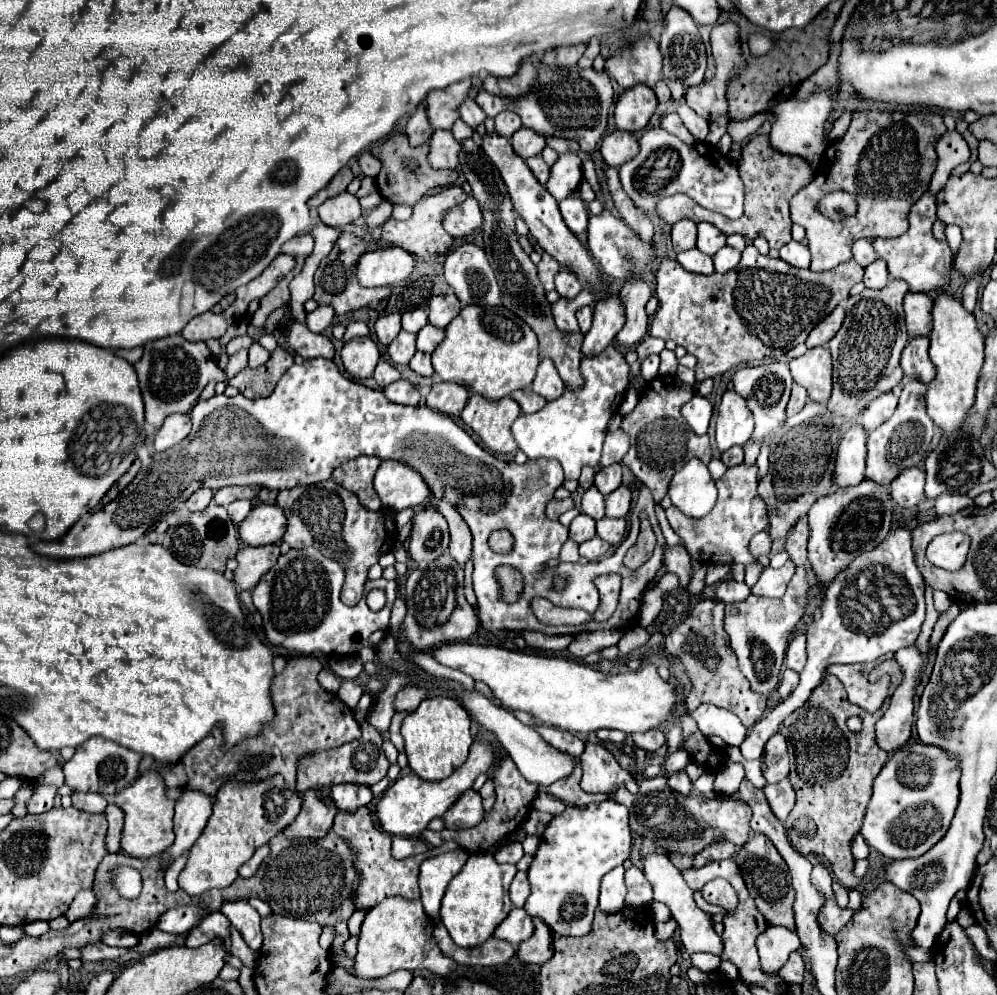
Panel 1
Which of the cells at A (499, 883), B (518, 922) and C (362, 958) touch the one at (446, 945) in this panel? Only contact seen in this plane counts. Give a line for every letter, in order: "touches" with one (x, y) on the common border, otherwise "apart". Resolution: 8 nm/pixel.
A: touches (455, 942)
B: touches (504, 940)
C: touches (439, 947)

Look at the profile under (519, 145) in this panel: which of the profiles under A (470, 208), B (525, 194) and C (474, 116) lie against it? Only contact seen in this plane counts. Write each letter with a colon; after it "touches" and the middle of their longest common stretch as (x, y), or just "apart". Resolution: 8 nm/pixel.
A: apart
B: touches (515, 151)
C: apart

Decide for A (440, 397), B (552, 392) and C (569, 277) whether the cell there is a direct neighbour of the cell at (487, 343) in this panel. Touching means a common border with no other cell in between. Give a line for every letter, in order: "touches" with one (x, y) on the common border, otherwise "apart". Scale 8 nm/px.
A: touches (457, 384)
B: touches (535, 373)
C: apart

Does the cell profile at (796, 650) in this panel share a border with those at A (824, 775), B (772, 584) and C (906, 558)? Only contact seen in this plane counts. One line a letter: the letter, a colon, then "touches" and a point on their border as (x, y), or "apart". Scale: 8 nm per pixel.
A: apart
B: apart
C: touches (806, 652)

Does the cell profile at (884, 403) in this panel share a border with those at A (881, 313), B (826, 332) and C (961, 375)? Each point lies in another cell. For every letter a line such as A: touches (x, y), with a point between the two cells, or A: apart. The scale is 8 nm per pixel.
A: touches (871, 401)
B: apart
C: apart

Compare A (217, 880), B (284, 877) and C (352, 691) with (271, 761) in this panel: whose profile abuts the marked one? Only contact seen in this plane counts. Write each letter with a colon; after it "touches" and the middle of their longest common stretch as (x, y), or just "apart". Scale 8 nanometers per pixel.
A: touches (283, 780)
B: apart
C: touches (343, 702)

